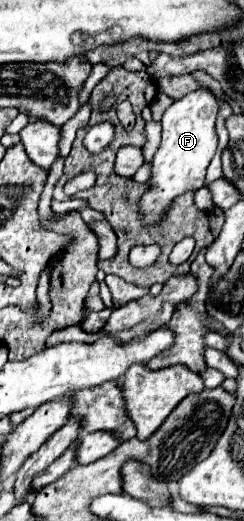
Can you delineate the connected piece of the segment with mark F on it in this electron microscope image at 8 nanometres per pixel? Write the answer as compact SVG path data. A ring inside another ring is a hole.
M208 88L186 94L166 108L162 116L162 144L152 158L152 178L148 180L148 192L140 200L140 212L144 214L146 224L156 224L176 196L204 186L206 168L218 146L218 110L220 100Z

